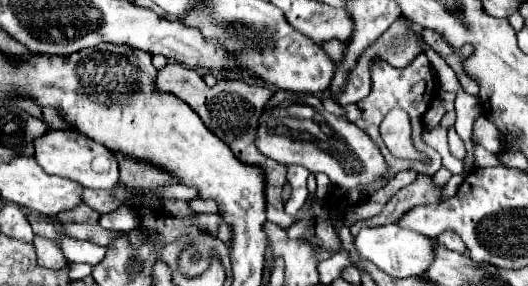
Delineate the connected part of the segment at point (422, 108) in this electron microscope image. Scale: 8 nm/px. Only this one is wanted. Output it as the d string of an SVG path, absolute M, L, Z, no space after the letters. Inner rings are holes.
M425 53L419 54L411 62L411 65L407 65L405 69L395 69L395 67L387 65L385 61L375 61L373 67L371 67L371 81L373 81L373 83L371 83L371 93L369 93L365 99L361 99L359 103L353 103L353 105L343 107L343 115L347 117L347 121L351 121L351 123L355 123L357 127L361 127L361 129L373 139L373 143L381 149L381 155L385 157L385 161L387 161L387 165L389 165L389 173L387 173L385 177L381 177L381 181L375 181L373 185L363 185L363 187L359 187L359 201L369 199L375 191L383 189L383 187L385 187L385 185L387 185L387 183L389 183L399 171L415 169L419 175L433 177L433 175L441 169L441 155L439 155L437 151L433 151L433 149L421 139L423 129L425 129L425 127L423 127L423 117L425 117L427 109L431 107L431 101L437 97L435 75L433 75L431 63ZM395 105L403 107L403 109L409 113L409 117L411 117L411 125L413 125L413 141L415 141L415 147L417 147L419 151L423 151L423 153L431 159L429 165L411 163L411 161L397 161L395 157L391 157L389 149L385 147L385 143L383 143L383 139L381 139L381 135L379 135L379 125L381 125L383 117L389 113L389 109L393 109Z

